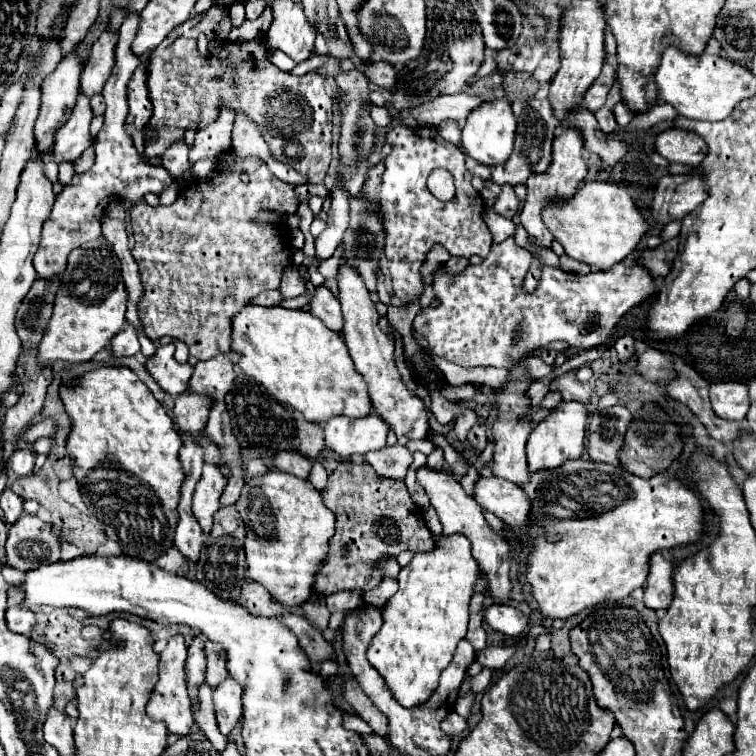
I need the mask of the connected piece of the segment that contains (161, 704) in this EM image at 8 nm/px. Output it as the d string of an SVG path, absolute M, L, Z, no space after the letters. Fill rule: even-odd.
M174 636L168 640L166 648L160 654L160 680L158 686L148 702L148 716L156 722L164 722L170 734L176 736L186 736L194 724L192 718L192 710L190 710L190 696L186 690L186 672L184 672L184 664L186 664L186 642L182 636Z

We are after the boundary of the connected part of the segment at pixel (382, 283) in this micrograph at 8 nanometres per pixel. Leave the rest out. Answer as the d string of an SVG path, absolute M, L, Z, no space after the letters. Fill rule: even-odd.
M380 262L378 264L379 264L379 269L378 272L376 273L376 276L377 276L377 292L379 295L379 300L386 306L390 306L391 301L387 289L387 281L385 280L386 277L380 269Z

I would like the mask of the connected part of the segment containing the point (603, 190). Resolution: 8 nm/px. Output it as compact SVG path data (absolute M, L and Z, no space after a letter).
M584 182L570 202L546 206L544 218L570 258L586 262L602 272L626 260L648 232L648 222L634 206L630 194L608 182Z

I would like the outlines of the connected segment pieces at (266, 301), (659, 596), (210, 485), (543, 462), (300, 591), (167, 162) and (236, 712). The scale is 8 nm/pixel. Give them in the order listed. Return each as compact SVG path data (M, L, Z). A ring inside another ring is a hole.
M266 290L266 292L258 294L258 296L254 296L248 304L256 304L256 306L274 306L274 304L278 304L280 300L282 300L282 296L280 296L278 290Z
M652 554L650 558L650 574L644 590L644 604L652 610L666 610L674 598L672 584L674 564L666 560L662 554Z
M204 464L202 478L196 484L192 498L192 514L198 520L202 532L208 536L214 522L214 512L220 508L220 496L226 486L226 480L218 466Z
M560 402L558 408L550 412L546 420L542 420L530 434L528 444L526 444L526 454L528 454L528 470L538 472L538 470L548 470L548 468L558 468L566 460L578 460L584 452L584 428L586 428L586 408L580 402Z
M270 470L244 484L242 496L238 500L238 512L246 524L244 550L248 578L262 584L270 592L270 596L282 606L302 606L312 594L314 576L318 574L318 568L328 554L328 540L334 536L334 514L330 514L330 510L324 506L320 492L308 480L280 470Z
M176 140L162 156L160 156L162 166L174 174L174 176L182 176L186 170L190 170L188 164L188 146L184 140Z
M226 678L216 690L214 690L214 704L216 704L216 718L218 728L224 736L228 736L238 720L242 718L242 686L234 682L232 678Z

